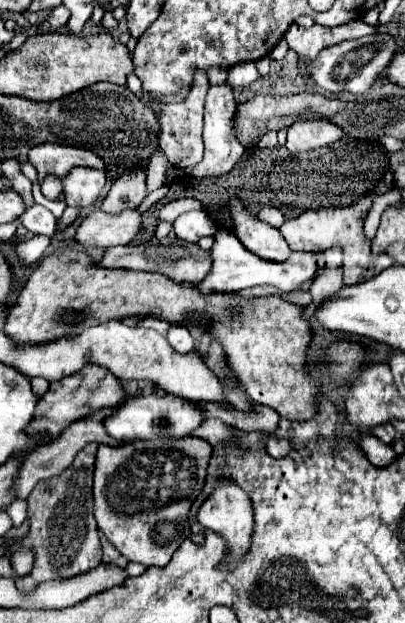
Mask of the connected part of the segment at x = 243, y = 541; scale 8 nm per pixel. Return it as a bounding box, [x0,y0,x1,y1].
[198,481,254,567]

